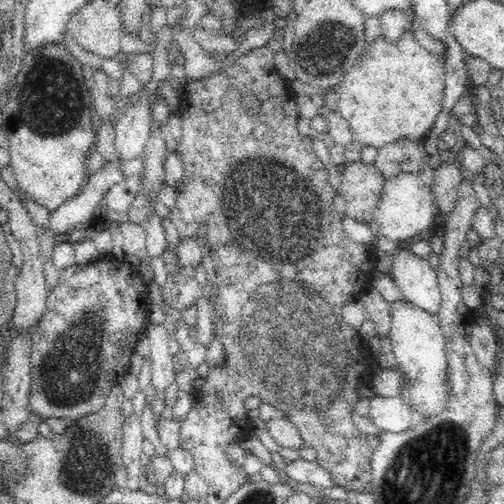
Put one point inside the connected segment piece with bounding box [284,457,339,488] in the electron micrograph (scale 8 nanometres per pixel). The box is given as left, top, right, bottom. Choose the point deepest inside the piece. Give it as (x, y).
(300, 470)

